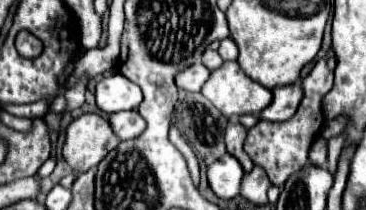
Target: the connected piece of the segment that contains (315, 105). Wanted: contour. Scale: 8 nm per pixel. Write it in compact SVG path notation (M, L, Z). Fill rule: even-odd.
M333 49L319 59L311 73L307 77L301 79L301 89L305 89L301 105L297 109L297 113L287 119L287 121L279 121L279 123L257 123L255 127L251 127L247 131L247 139L245 139L245 153L251 157L251 161L265 169L269 181L273 185L283 185L289 177L289 173L295 173L297 169L305 167L309 161L309 147L315 141L315 137L321 133L323 127L323 113L321 113L321 101L323 97L329 93L329 89L333 87L333 71L327 67L327 59L333 55Z

